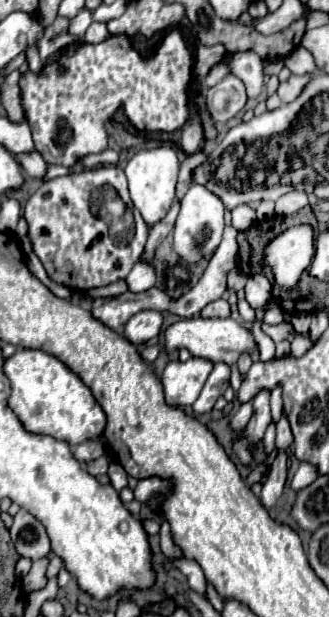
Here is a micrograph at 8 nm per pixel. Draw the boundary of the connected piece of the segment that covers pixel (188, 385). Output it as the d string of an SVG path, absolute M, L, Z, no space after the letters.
M191 357L183 363L171 361L161 375L167 403L175 407L193 405L211 369L213 369L213 363L203 361L201 357Z

